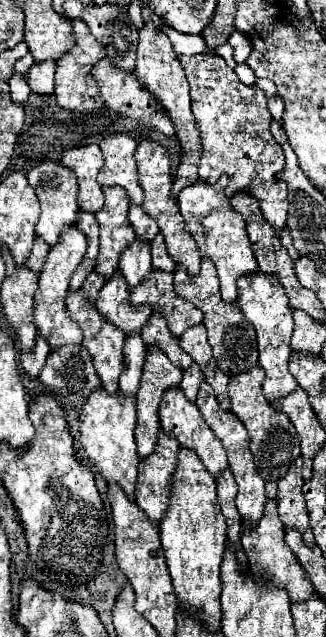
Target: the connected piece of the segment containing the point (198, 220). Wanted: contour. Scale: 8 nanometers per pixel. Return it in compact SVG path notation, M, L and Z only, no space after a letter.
M221 176L215 184L207 184L207 182L199 180L193 186L187 186L181 190L177 204L179 204L181 216L185 218L185 230L197 242L201 258L209 258L217 268L219 282L221 282L221 298L227 304L231 304L239 298L237 278L255 274L259 270L259 266L251 252L249 236L245 230L245 220L241 218L241 214L233 212L229 198L225 196L225 186L227 186L225 176Z

